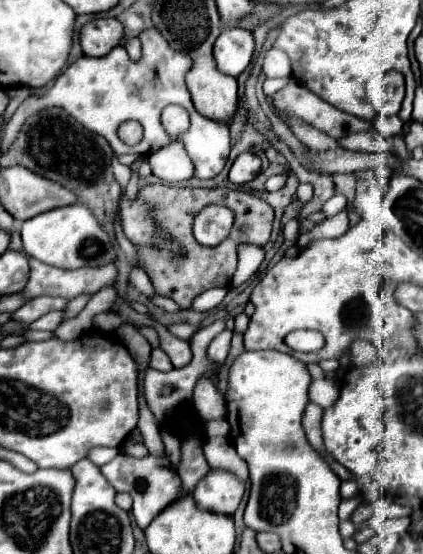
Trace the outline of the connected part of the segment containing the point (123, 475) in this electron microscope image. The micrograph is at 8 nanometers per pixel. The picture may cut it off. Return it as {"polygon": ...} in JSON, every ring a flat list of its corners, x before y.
{"polygon":[[119,454,109,464,101,466,101,472,117,492,129,492,133,496,131,512,141,530,145,530,153,522,153,518,165,510,165,506,171,506,175,500,179,500,187,494,187,492,183,492,181,480,179,480,177,472,171,468,167,456,157,458,157,456,149,454,147,458,131,458,131,456]]}

